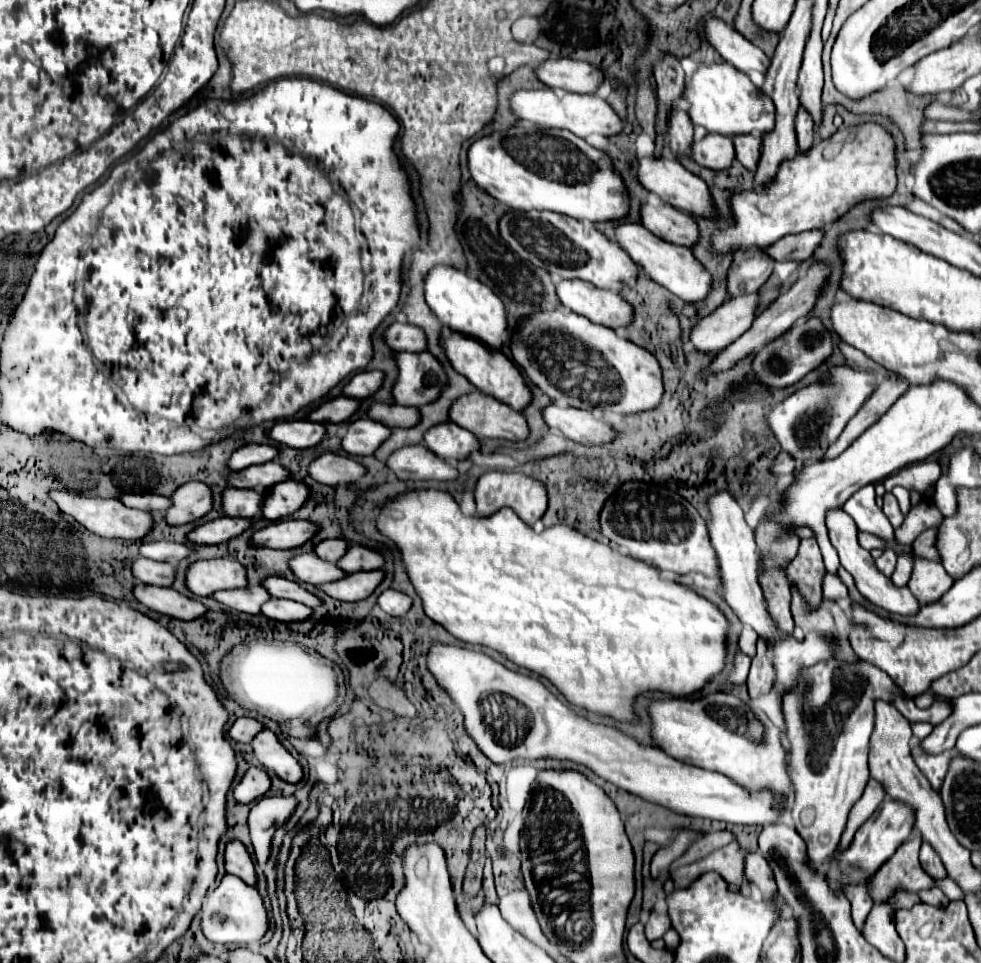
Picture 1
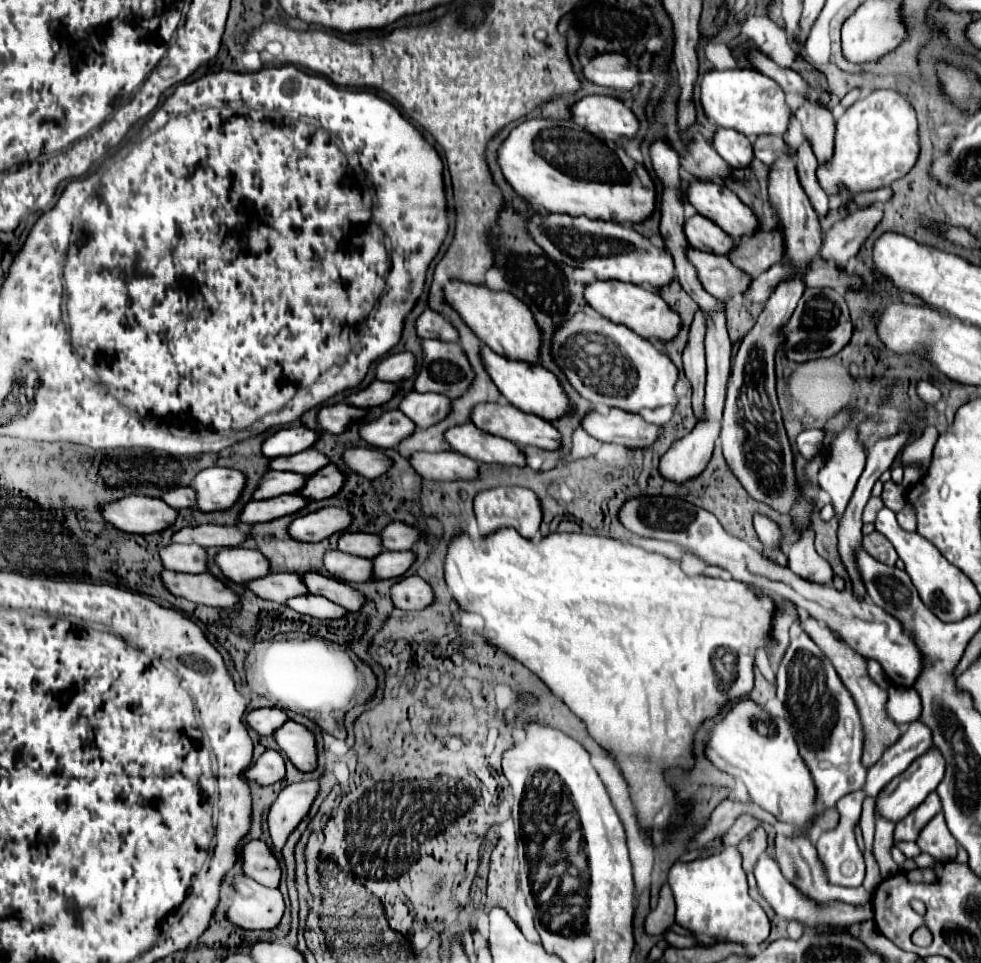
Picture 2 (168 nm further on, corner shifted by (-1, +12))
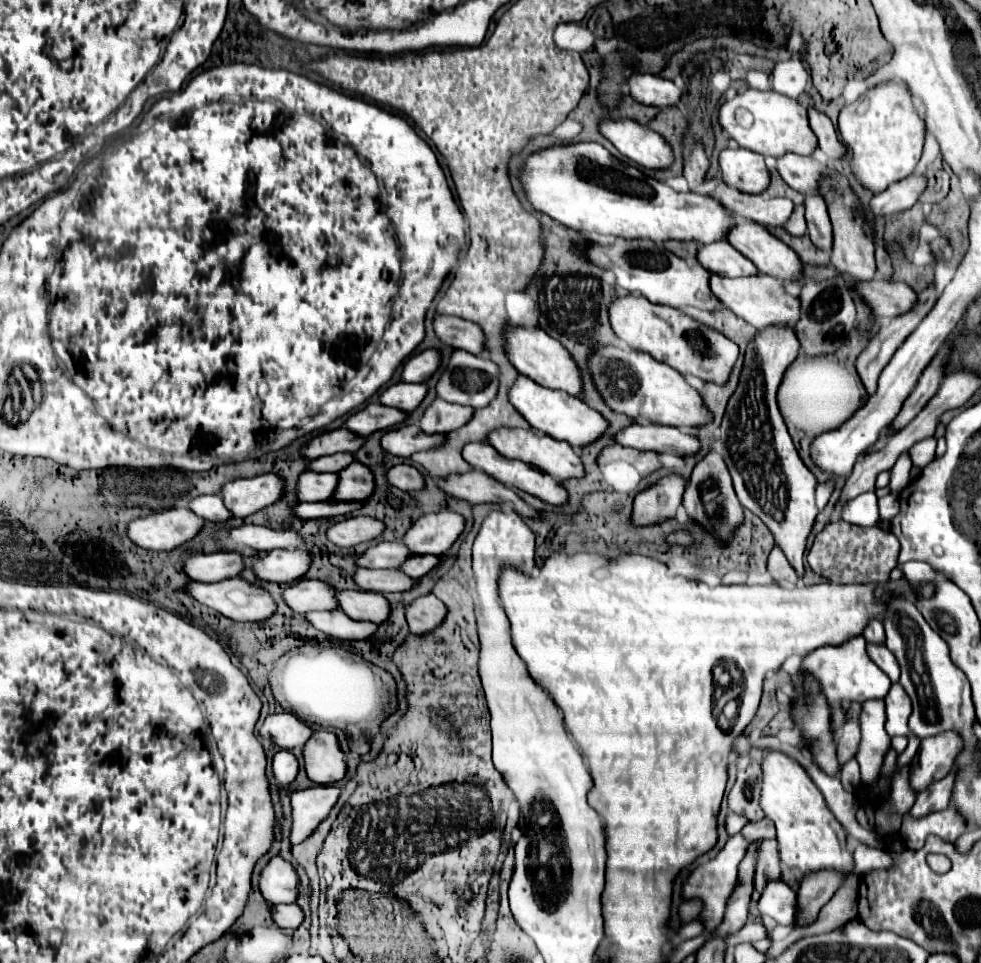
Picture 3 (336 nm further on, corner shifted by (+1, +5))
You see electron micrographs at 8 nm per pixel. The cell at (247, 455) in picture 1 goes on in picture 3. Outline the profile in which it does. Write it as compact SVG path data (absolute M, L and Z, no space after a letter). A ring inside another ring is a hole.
M339 428L327 434L321 434L317 438L313 438L305 448L303 454L309 460L321 458L321 456L331 456L337 452L357 452L363 446L365 438L361 438L359 434L353 434L349 428Z

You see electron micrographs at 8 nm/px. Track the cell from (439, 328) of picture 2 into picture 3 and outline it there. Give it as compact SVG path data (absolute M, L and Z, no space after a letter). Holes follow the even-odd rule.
M437 316L433 328L441 342L453 348L461 348L471 354L481 354L485 350L485 334L481 326L471 320L463 320L457 316Z

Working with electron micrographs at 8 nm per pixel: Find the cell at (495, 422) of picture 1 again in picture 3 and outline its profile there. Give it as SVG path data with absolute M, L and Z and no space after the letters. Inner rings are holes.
M499 428L495 432L489 434L489 444L503 454L505 458L513 458L513 460L523 460L525 464L531 464L535 468L539 468L541 472L547 472L549 476L565 482L571 478L583 478L585 476L585 468L583 462L579 458L579 454L565 442L553 440L551 436L537 432L537 430L521 430L521 428Z

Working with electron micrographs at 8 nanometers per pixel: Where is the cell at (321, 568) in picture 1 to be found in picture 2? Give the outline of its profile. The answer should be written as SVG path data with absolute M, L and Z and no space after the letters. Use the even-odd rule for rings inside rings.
M337 549L323 553L323 565L331 577L345 583L363 583L371 579L371 559L347 555Z

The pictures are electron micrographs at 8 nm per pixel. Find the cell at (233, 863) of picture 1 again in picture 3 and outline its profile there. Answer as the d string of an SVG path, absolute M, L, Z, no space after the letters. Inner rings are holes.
M281 856L273 858L261 872L261 892L271 904L293 904L299 896L299 876Z

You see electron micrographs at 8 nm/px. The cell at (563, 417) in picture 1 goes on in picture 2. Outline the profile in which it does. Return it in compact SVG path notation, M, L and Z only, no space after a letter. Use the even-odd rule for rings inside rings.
M597 409L585 413L581 419L581 427L595 439L605 443L617 443L629 449L647 447L655 441L659 427L643 421L637 413L627 413L623 409L609 409L609 413L601 413Z

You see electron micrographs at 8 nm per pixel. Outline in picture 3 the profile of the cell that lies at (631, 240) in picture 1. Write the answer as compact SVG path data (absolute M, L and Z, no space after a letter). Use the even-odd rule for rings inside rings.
M765 274L753 276L753 278L723 278L723 276L711 276L711 290L721 300L725 308L735 312L739 318L749 322L757 330L765 330L771 326L789 326L795 328L799 322L799 310L801 300L797 296L791 296L785 292L781 280L769 278Z

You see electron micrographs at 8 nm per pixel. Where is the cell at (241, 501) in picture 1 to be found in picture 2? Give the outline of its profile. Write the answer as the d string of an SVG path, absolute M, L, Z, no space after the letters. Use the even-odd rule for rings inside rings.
M267 471L261 475L257 489L253 491L253 499L273 499L285 493L295 493L303 485L303 475L287 473L287 471Z

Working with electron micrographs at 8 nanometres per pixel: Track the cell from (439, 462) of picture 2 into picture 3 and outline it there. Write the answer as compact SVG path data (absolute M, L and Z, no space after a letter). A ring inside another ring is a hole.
M471 470L461 476L449 476L447 480L439 480L439 486L447 494L463 498L471 504L511 504L513 510L523 518L539 516L539 512L533 510L527 502L523 502L511 488L479 470Z

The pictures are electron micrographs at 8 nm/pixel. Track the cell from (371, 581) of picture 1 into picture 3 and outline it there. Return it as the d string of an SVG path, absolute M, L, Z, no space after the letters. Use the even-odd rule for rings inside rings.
M427 554L427 556L413 556L409 558L401 570L407 572L409 576L413 578L423 578L427 572L431 572L435 566L439 564L439 556L433 556L433 554Z

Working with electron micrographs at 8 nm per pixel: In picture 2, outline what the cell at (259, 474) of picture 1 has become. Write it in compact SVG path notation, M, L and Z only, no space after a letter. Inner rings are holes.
M305 449L301 453L295 455L281 455L269 461L269 469L273 471L293 471L293 473L313 473L315 469L321 469L323 465L327 465L327 457L315 449Z

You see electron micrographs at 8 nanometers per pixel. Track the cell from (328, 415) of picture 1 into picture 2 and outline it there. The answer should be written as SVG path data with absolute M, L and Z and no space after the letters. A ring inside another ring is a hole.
M373 381L369 387L351 393L349 397L345 397L347 405L359 407L359 409L367 409L367 407L375 407L375 405L383 405L387 403L393 393L397 391L395 383L383 383L383 381Z

